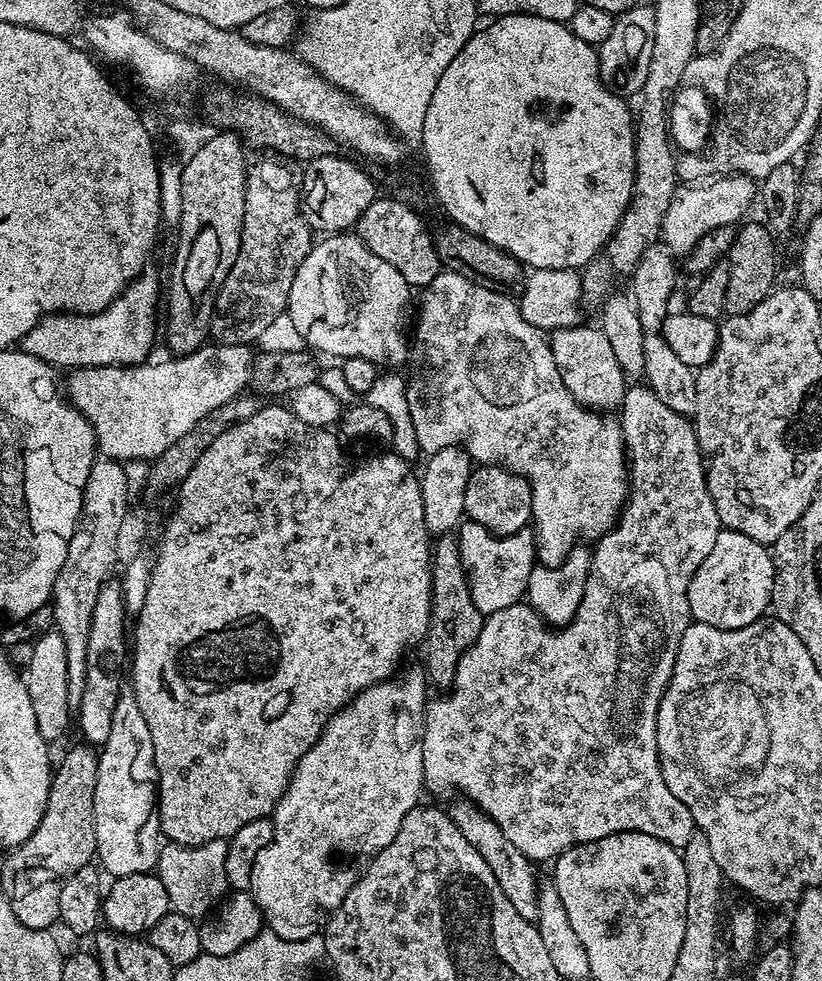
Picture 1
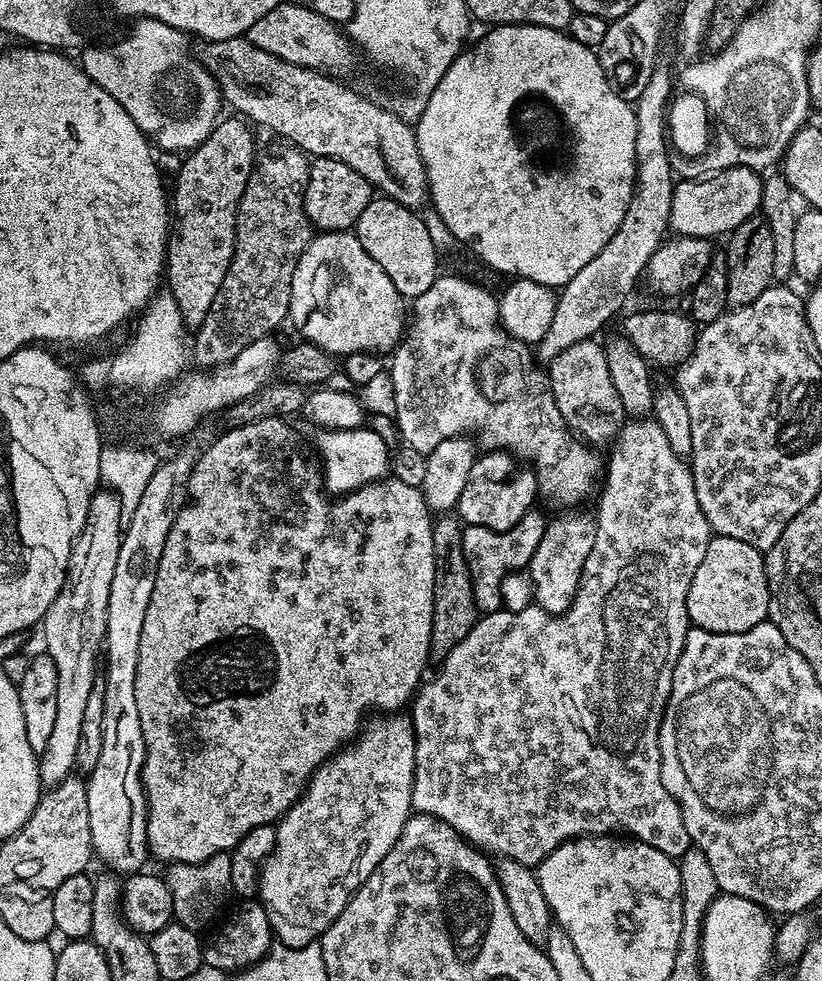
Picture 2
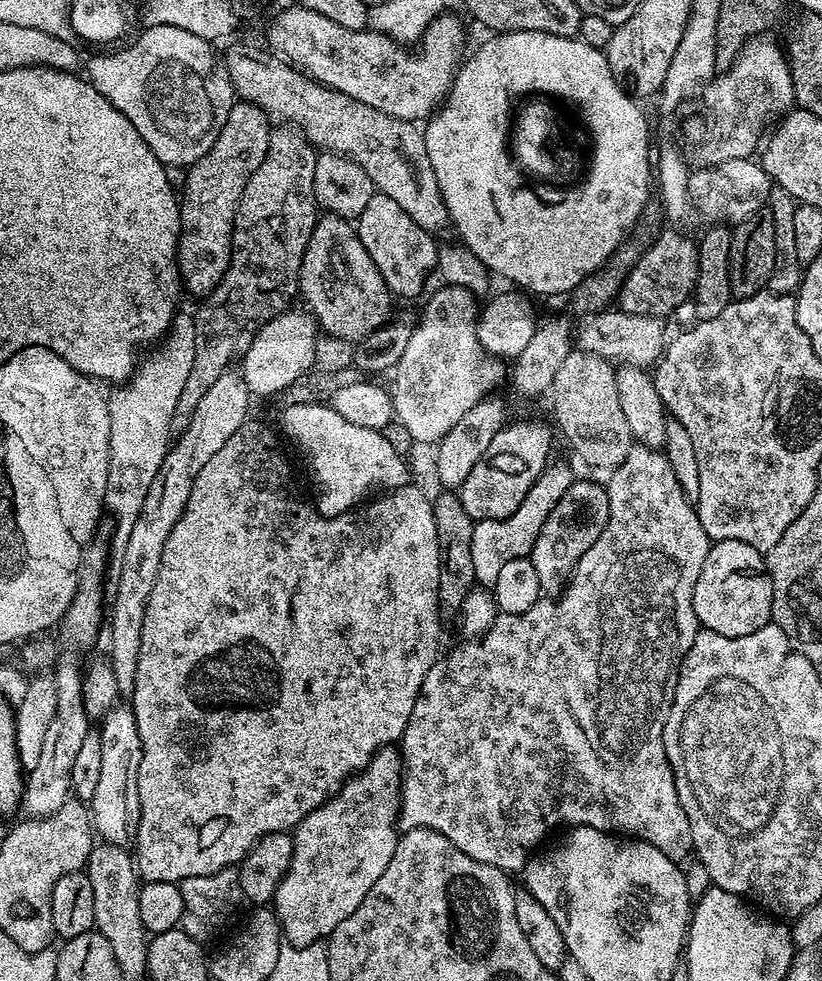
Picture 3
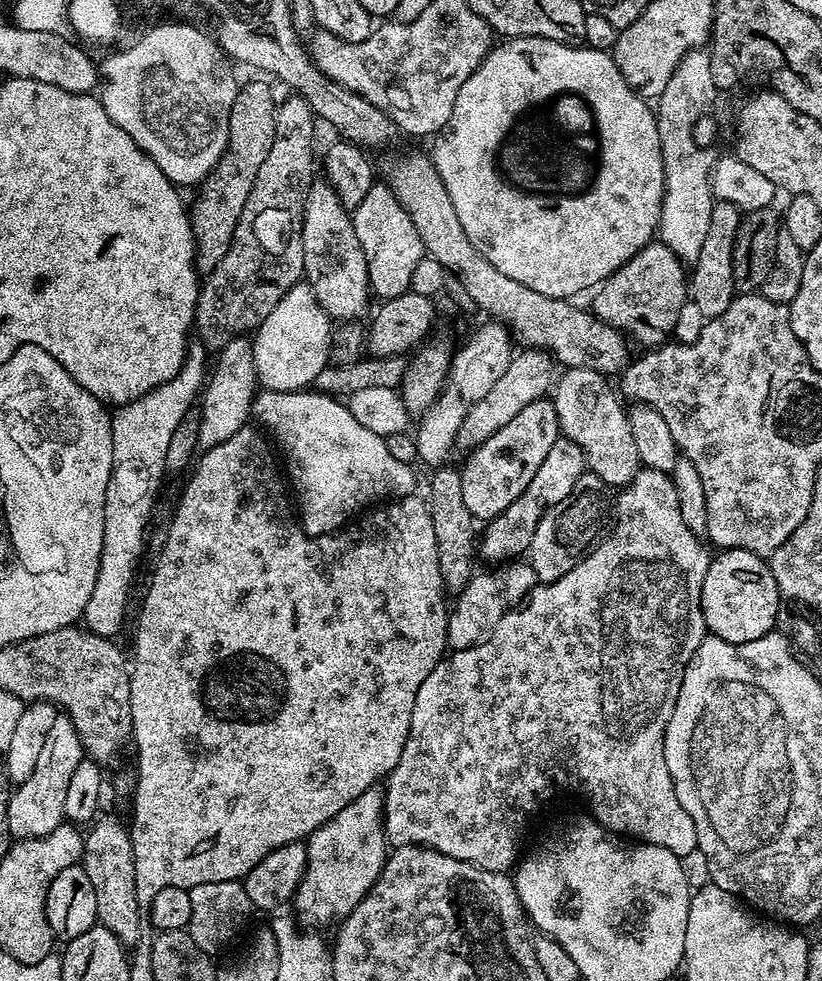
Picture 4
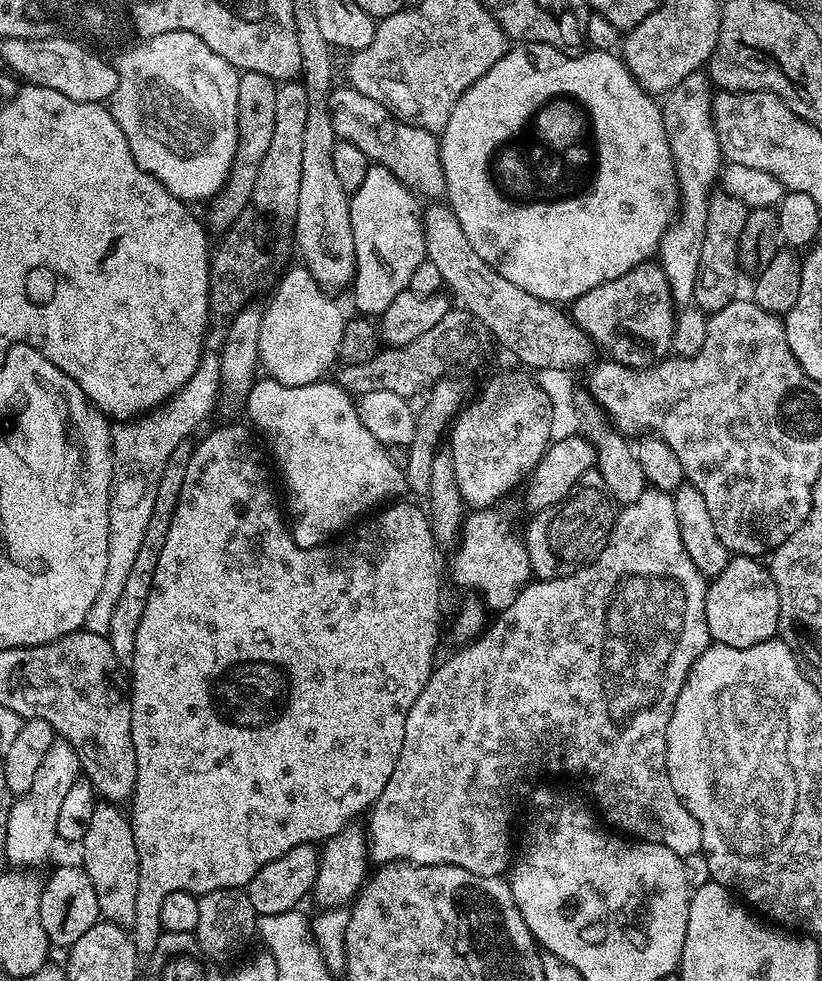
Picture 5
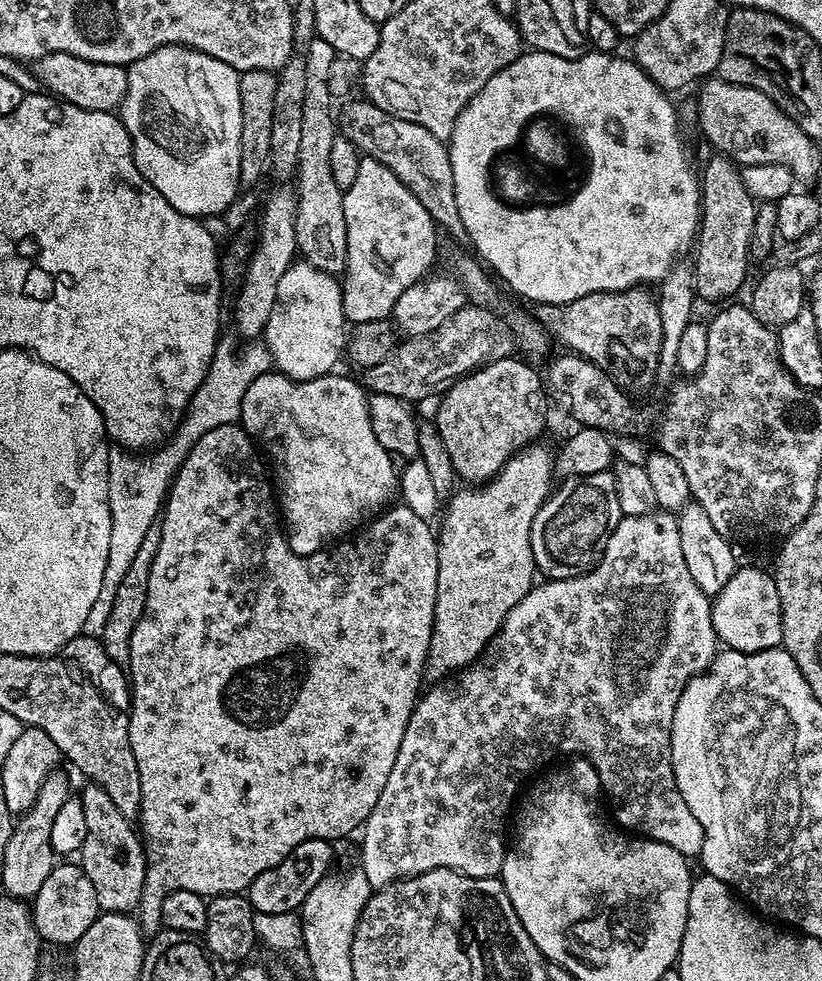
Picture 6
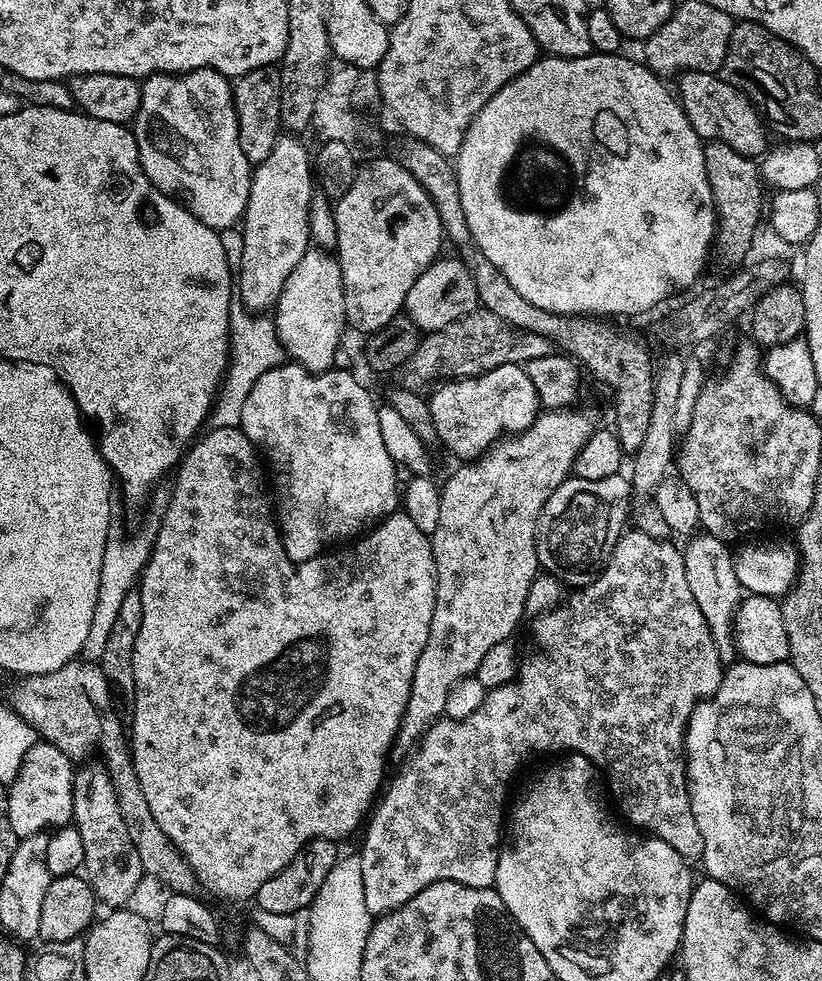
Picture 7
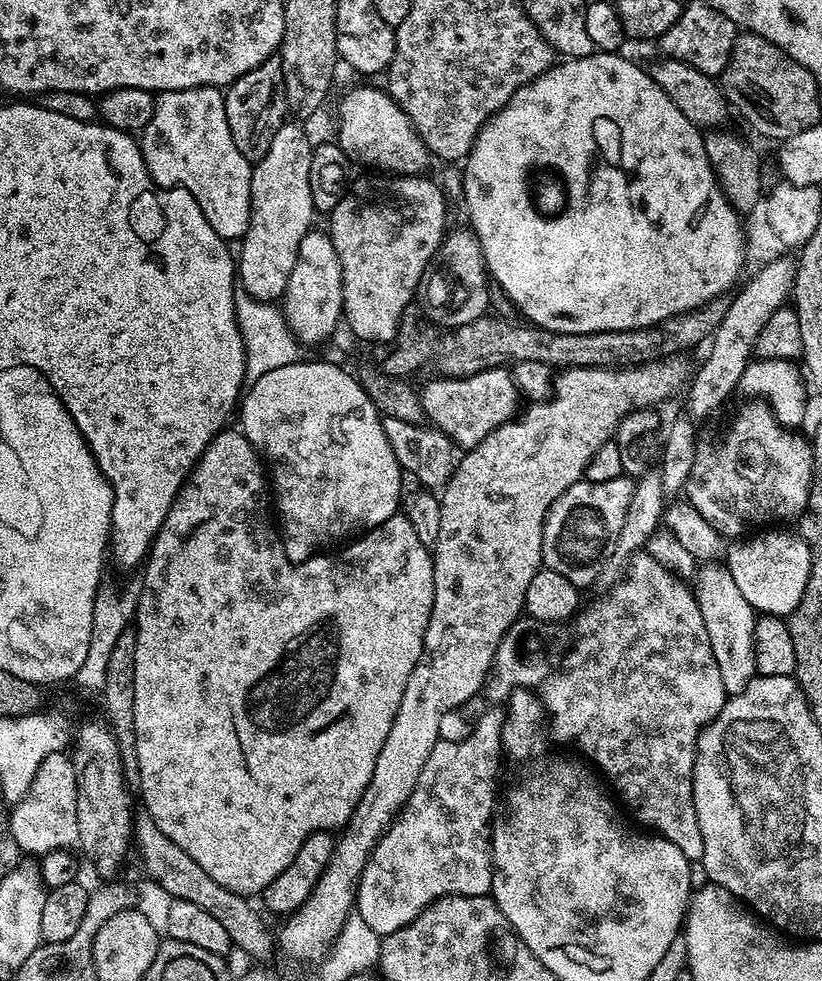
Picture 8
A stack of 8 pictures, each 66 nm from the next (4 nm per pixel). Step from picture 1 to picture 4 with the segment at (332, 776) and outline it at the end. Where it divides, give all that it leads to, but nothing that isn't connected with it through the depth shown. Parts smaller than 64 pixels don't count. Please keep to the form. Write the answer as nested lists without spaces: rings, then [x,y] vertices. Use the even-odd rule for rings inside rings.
[[[373,786],[307,837],[304,870],[290,901],[291,907],[296,907],[299,923],[316,930],[319,924],[328,924],[332,919],[339,922],[349,916],[380,877],[389,852],[384,835],[384,793]]]

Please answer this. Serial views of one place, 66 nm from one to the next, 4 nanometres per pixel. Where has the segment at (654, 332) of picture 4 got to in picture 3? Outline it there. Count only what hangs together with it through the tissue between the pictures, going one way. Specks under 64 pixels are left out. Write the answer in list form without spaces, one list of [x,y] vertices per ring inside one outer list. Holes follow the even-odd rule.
[[[664,232],[649,248],[641,251],[638,262],[628,269],[618,297],[619,311],[634,316],[668,318],[676,306],[686,302],[696,288],[698,278],[698,244],[678,232]]]

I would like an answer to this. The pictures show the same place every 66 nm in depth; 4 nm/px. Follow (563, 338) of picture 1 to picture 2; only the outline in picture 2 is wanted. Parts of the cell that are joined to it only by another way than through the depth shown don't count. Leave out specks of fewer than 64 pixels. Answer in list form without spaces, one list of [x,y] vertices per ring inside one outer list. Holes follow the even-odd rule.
[[[591,339],[574,343],[549,363],[549,391],[569,429],[589,445],[606,446],[619,435],[626,413],[610,379],[609,363],[605,356],[607,349],[597,342]]]

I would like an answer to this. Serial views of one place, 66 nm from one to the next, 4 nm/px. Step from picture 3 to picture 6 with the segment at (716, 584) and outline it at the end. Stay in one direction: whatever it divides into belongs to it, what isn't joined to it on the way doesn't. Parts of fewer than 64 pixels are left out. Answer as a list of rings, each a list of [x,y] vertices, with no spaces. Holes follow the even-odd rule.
[[[737,567],[711,605],[716,639],[724,648],[739,652],[762,652],[783,645],[782,606],[778,598],[778,586],[769,573],[767,576],[756,568]]]

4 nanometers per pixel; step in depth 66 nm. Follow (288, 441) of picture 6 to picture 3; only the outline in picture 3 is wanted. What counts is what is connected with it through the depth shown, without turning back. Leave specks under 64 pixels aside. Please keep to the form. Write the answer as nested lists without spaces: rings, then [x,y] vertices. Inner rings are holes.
[[[329,403],[290,405],[281,412],[283,435],[296,443],[312,471],[312,480],[316,483],[314,507],[321,516],[343,516],[353,511],[355,504],[363,505],[377,494],[393,492],[409,483],[405,457],[398,455],[381,431],[366,430],[366,426],[346,422]]]

